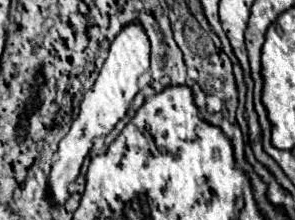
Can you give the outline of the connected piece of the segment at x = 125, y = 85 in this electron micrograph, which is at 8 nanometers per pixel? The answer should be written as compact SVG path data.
M139 21L125 25L113 39L113 43L109 47L109 57L107 57L105 65L101 67L101 73L99 73L95 85L83 97L79 117L73 121L69 133L61 139L59 149L55 153L55 161L53 161L51 175L49 175L51 193L55 193L55 201L65 203L69 199L67 185L77 179L79 169L93 147L93 141L97 137L109 135L113 131L113 127L117 125L117 121L121 121L125 117L129 105L133 103L133 99L139 91L137 77L141 73L149 71L149 47L151 47L149 37Z

